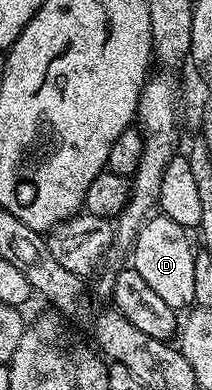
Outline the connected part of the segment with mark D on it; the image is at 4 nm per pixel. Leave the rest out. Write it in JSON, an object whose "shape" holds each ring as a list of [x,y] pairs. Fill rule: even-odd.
{"shape":[[[156,214],[145,221],[132,247],[132,266],[138,270],[150,290],[162,298],[171,308],[184,310],[194,301],[194,258],[196,252],[188,241],[189,229],[178,226],[178,222]]]}

